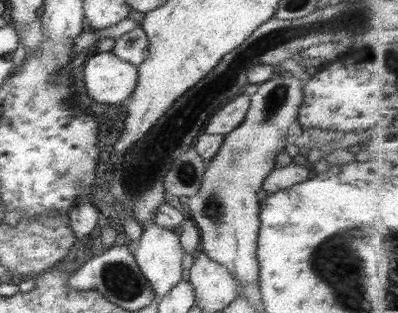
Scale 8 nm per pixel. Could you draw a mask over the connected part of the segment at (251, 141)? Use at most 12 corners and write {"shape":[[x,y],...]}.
{"shape":[[261,83],[185,203],[203,254],[258,280],[257,190],[303,103]]}

